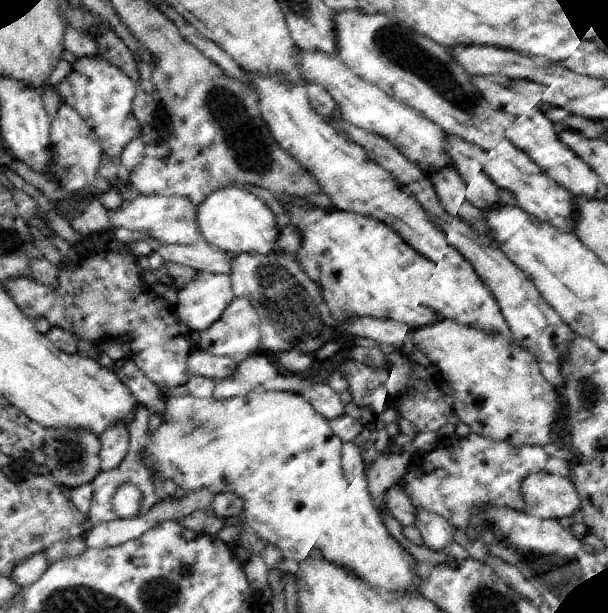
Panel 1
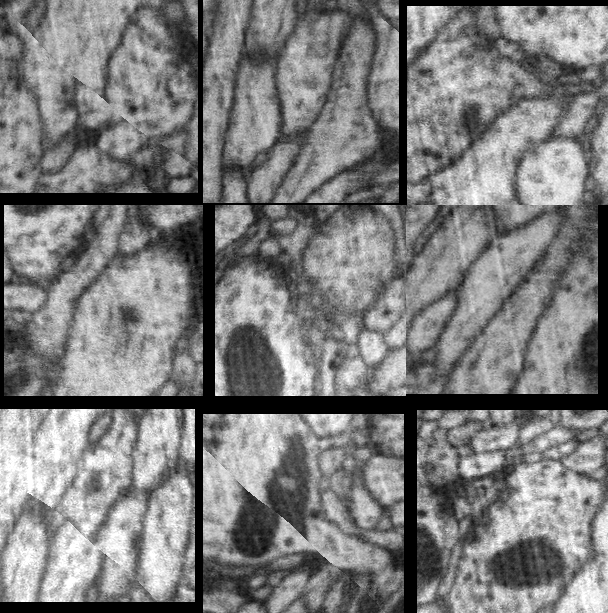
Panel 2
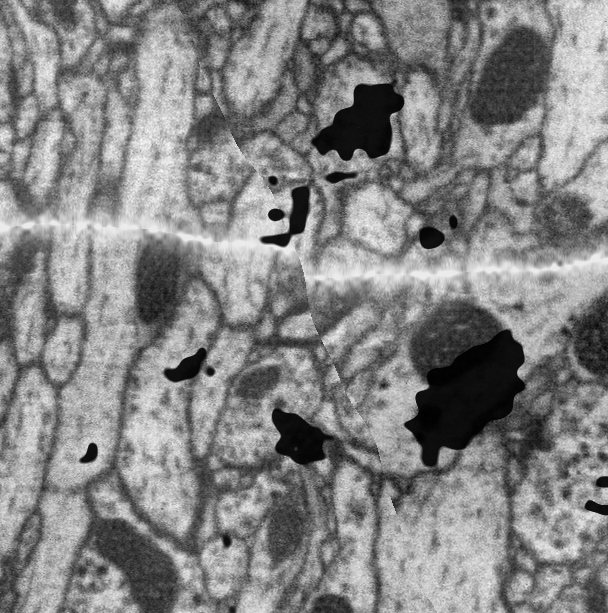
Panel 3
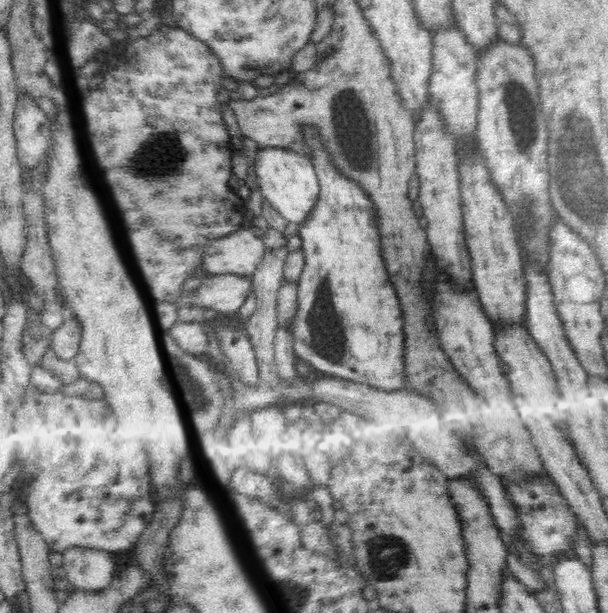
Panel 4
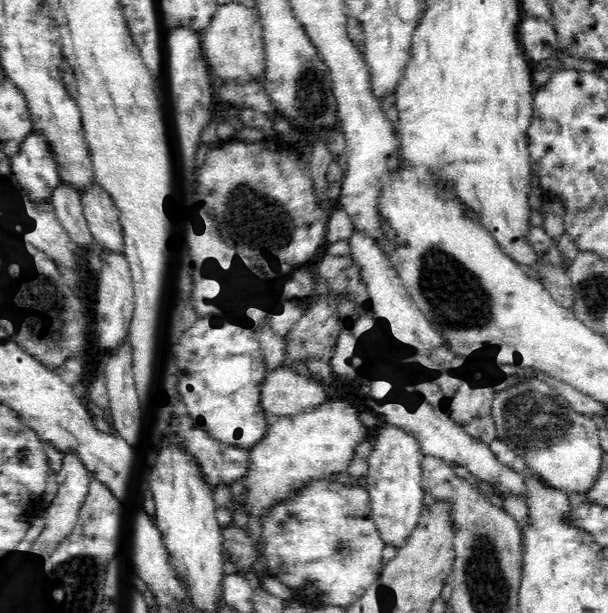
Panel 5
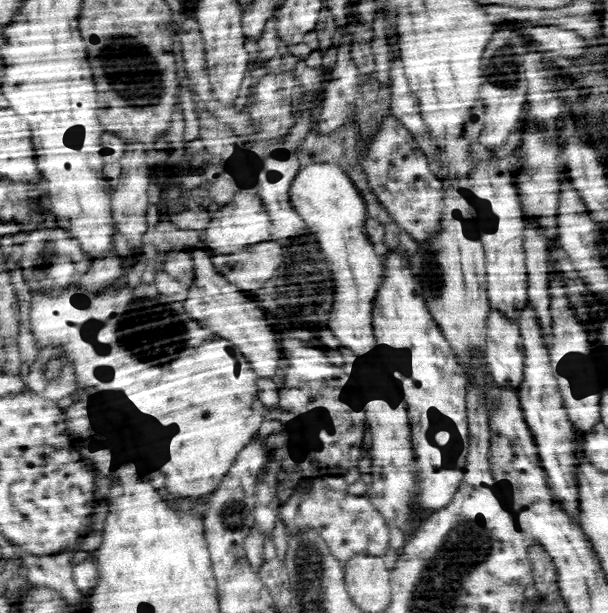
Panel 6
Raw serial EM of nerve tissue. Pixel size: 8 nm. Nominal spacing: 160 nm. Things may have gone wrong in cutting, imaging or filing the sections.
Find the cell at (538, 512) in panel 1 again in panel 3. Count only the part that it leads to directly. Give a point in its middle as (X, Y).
(224, 559)

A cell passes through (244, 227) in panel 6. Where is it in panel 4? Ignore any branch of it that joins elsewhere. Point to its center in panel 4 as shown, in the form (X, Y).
(239, 253)

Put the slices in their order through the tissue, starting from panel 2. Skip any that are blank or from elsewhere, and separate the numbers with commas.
2, 4, 1, 6, 3, 5

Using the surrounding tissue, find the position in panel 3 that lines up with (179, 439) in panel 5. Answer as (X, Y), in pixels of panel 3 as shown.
(224, 164)

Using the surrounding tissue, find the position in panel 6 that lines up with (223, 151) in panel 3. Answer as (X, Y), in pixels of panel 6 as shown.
(388, 160)

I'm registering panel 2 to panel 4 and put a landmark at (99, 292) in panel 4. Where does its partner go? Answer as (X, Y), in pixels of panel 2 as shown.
(145, 300)

